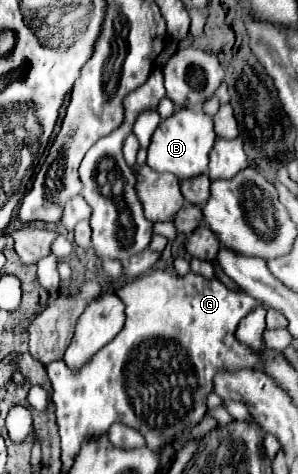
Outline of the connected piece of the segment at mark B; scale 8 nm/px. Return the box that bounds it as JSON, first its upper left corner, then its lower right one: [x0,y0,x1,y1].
[148,108,216,180]

